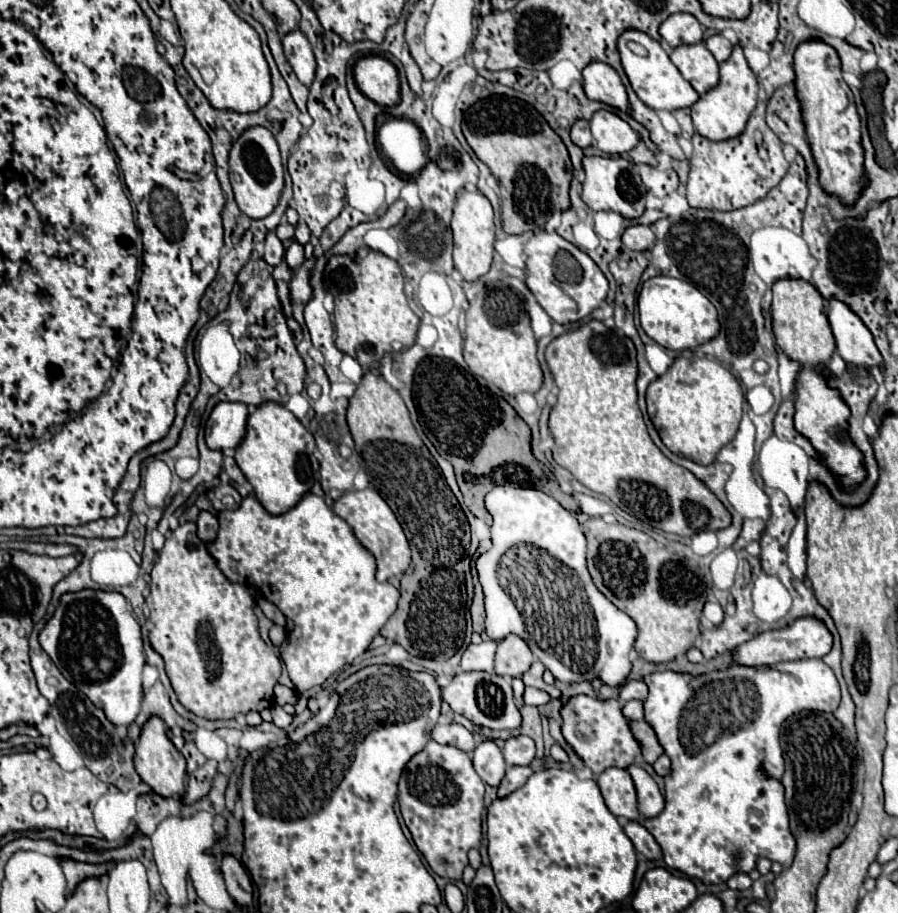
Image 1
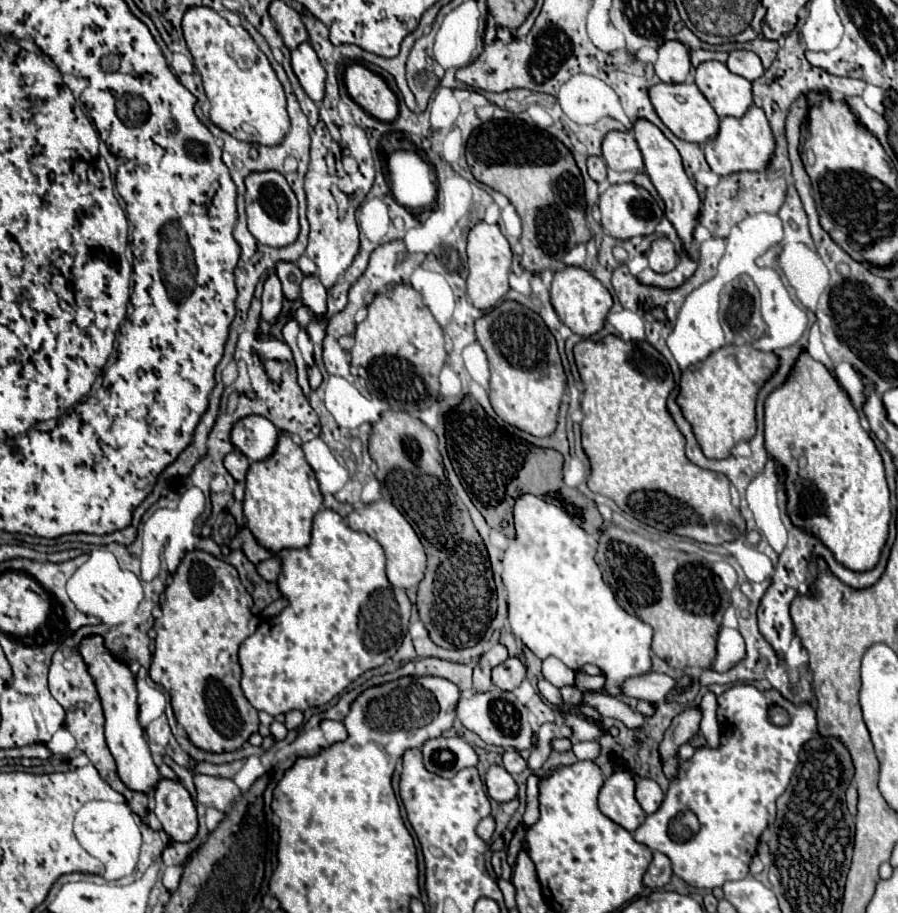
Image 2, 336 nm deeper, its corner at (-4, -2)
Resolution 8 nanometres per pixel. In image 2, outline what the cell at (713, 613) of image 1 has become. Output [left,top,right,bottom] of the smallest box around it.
[713,627,745,671]

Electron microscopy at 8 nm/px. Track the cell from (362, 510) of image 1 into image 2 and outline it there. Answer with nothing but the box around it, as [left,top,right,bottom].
[347,501,425,589]

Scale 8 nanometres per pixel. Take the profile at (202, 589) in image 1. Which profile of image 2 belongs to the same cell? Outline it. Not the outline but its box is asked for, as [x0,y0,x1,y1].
[149,549,259,753]

